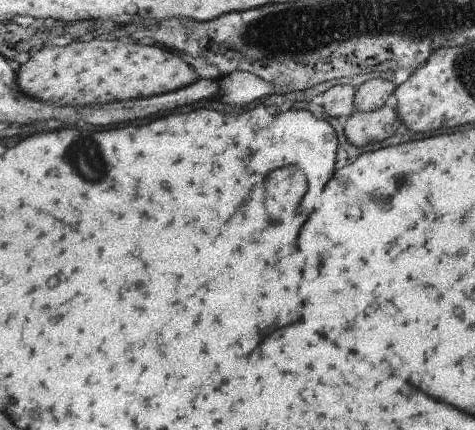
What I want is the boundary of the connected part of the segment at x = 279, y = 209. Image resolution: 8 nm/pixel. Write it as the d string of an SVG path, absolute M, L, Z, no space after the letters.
M296 168L276 170L266 180L266 208L272 220L292 220L306 192L306 178Z

